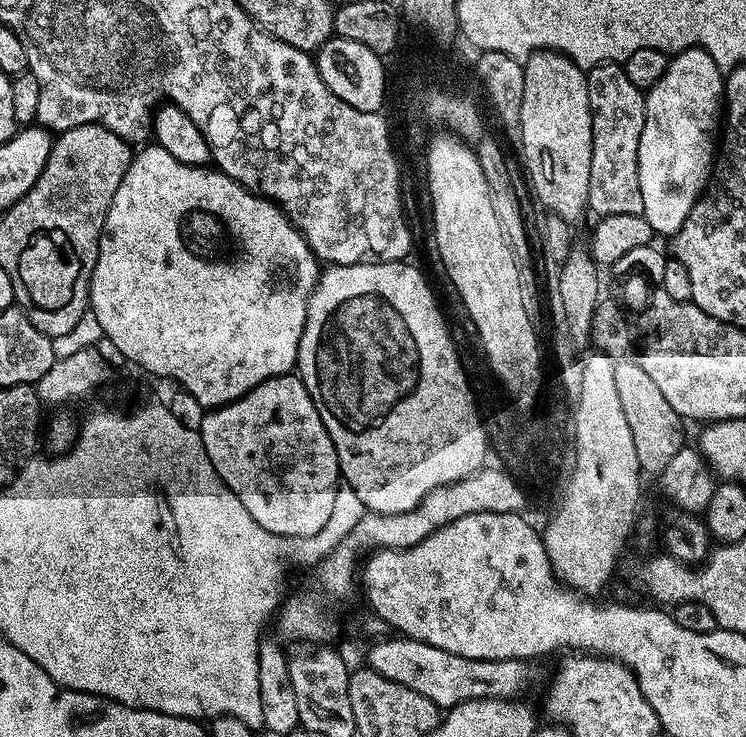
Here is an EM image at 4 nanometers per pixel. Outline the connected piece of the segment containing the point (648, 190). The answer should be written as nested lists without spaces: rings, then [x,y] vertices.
[[[688,48],[671,57],[658,82],[647,89],[644,98],[644,125],[638,142],[638,186],[642,190],[642,210],[657,237],[671,238],[686,222],[690,210],[708,187],[710,169],[718,152],[718,125],[724,99],[722,70],[701,48]]]

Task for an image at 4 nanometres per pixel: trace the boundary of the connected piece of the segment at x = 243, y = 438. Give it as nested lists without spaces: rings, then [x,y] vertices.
[[[289,374],[267,380],[266,383],[258,385],[257,388],[251,388],[246,395],[238,400],[233,400],[231,404],[223,404],[220,408],[205,411],[203,415],[200,424],[198,423],[198,431],[206,454],[214,466],[214,470],[224,479],[224,485],[240,499],[242,506],[246,506],[250,518],[254,518],[254,522],[258,522],[258,526],[262,526],[279,536],[309,536],[310,534],[318,534],[318,530],[322,530],[322,526],[326,526],[326,522],[334,510],[336,486],[342,480],[340,463],[338,462],[338,454],[334,450],[334,442],[330,442],[330,434],[310,398],[306,386],[300,381],[299,375]]]

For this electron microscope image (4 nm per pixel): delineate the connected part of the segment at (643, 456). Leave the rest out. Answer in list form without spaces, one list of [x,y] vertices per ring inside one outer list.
[[[620,358],[614,366],[614,383],[618,390],[618,399],[622,402],[622,410],[626,414],[626,423],[634,438],[634,451],[638,453],[641,473],[659,474],[666,470],[666,465],[678,454],[680,448],[685,447],[685,421],[666,402],[666,397],[658,391],[657,384],[651,380],[650,374],[642,370],[642,366],[635,359]]]

